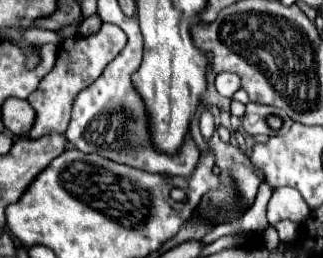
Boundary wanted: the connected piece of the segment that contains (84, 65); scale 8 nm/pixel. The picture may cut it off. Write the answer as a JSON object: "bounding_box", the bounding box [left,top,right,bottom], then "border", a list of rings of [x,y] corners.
{"bounding_box":[27,23,127,139],"border":[[[103,23],[99,33],[89,35],[85,39],[81,39],[81,37],[65,39],[65,45],[61,45],[61,51],[57,55],[55,67],[49,71],[49,75],[43,77],[37,91],[31,93],[27,99],[31,103],[31,107],[37,111],[35,125],[29,133],[31,139],[39,139],[49,133],[63,135],[67,131],[75,97],[103,73],[103,69],[121,53],[125,43],[127,43],[127,35],[117,25],[111,25],[111,23]]]}

